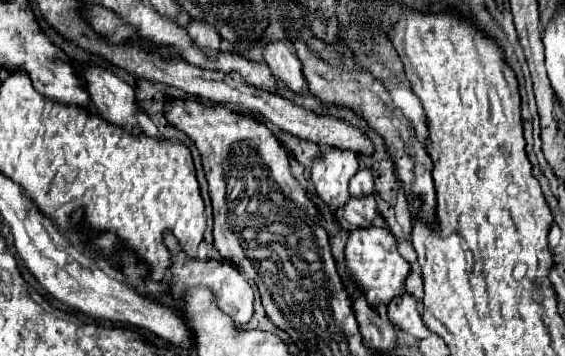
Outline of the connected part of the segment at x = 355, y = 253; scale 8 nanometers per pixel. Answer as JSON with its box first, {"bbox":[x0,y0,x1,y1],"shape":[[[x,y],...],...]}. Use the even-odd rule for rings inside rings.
{"bbox":[346,226,410,308],"shape":[[[372,226],[350,234],[346,244],[346,268],[372,308],[378,304],[390,304],[394,296],[404,294],[404,280],[410,274],[410,264],[398,254],[394,234],[384,226]]]}

